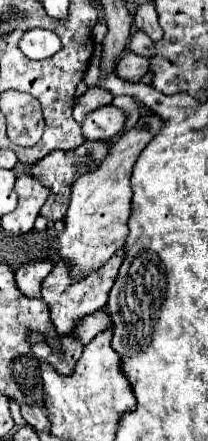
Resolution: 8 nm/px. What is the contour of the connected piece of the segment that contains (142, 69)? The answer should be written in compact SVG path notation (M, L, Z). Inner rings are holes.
M127 51L127 53L119 59L117 69L115 69L115 75L117 75L119 79L129 81L129 83L139 83L141 77L143 77L147 71L149 71L149 61L143 59L143 57L139 57L139 55L135 55L135 53L131 53L131 51Z

